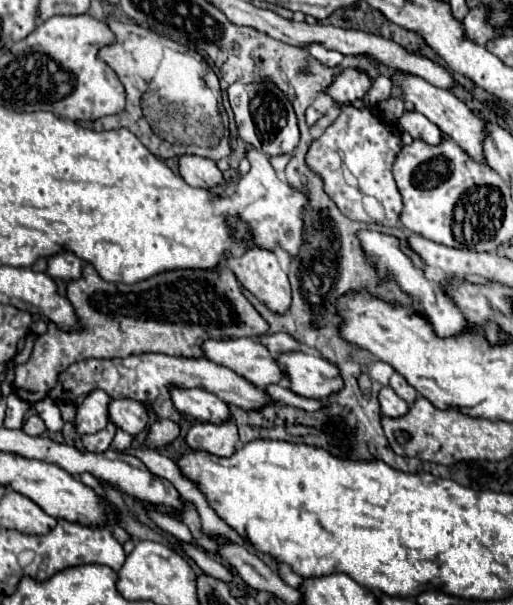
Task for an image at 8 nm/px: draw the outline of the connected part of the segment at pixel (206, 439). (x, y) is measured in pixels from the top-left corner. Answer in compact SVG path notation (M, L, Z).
M233 420L221 424L197 422L187 432L187 446L191 450L207 450L215 456L231 456L235 452L237 440L239 436Z

